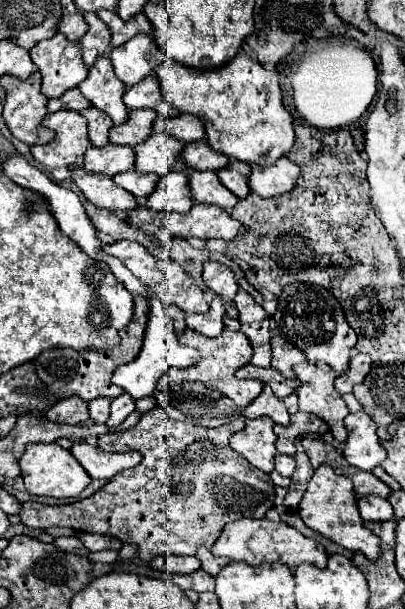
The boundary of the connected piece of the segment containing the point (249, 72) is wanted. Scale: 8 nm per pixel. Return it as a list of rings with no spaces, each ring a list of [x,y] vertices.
[[[244,50],[230,66],[208,72],[186,70],[186,66],[178,66],[178,62],[170,62],[168,58],[160,64],[156,76],[168,104],[202,120],[212,150],[232,160],[272,166],[294,146],[294,118],[282,104],[278,72],[270,72],[250,60]]]

